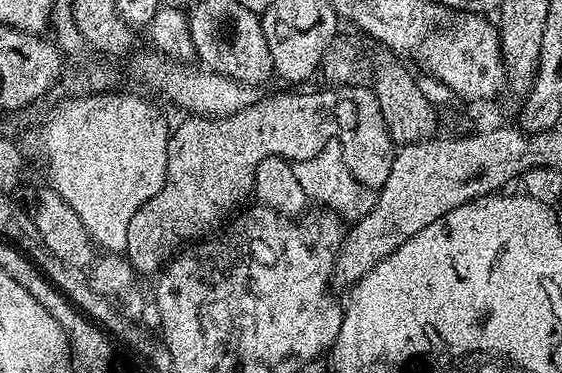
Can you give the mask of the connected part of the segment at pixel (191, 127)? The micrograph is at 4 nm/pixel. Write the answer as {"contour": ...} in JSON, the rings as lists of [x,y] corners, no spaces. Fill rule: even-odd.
{"contour":[[[332,84],[324,88],[328,90],[308,90],[305,94],[262,96],[254,104],[225,118],[185,117],[185,122],[177,130],[175,127],[168,139],[168,175],[164,187],[138,208],[130,220],[124,254],[133,271],[139,275],[155,275],[163,271],[169,259],[185,244],[211,235],[237,209],[235,206],[253,193],[256,169],[267,157],[284,158],[292,164],[308,161],[322,151],[324,142],[335,139],[350,151],[350,169],[355,180],[379,192],[386,184],[386,176],[390,176],[394,143],[380,115],[374,90],[367,85],[352,85]]]}

